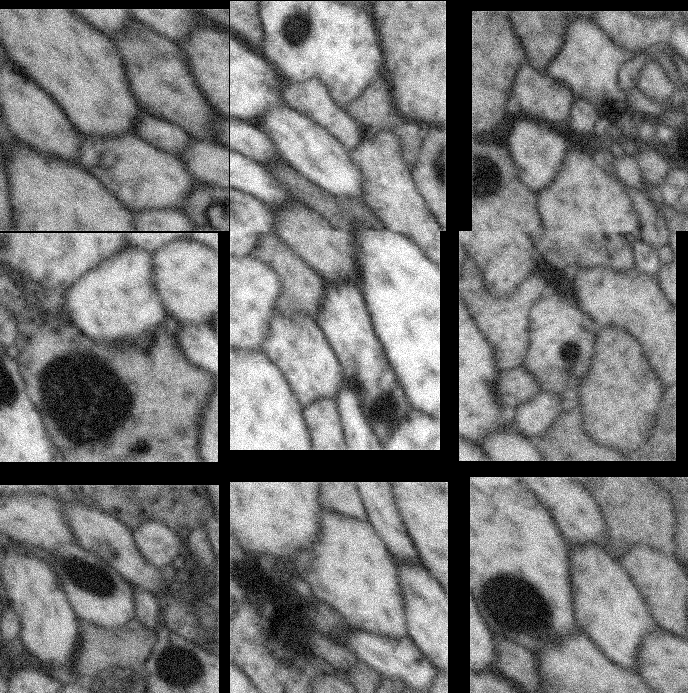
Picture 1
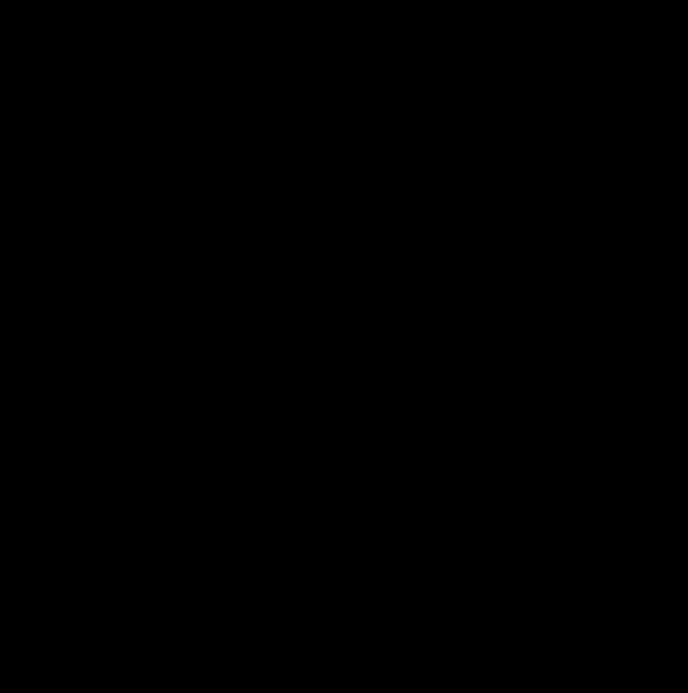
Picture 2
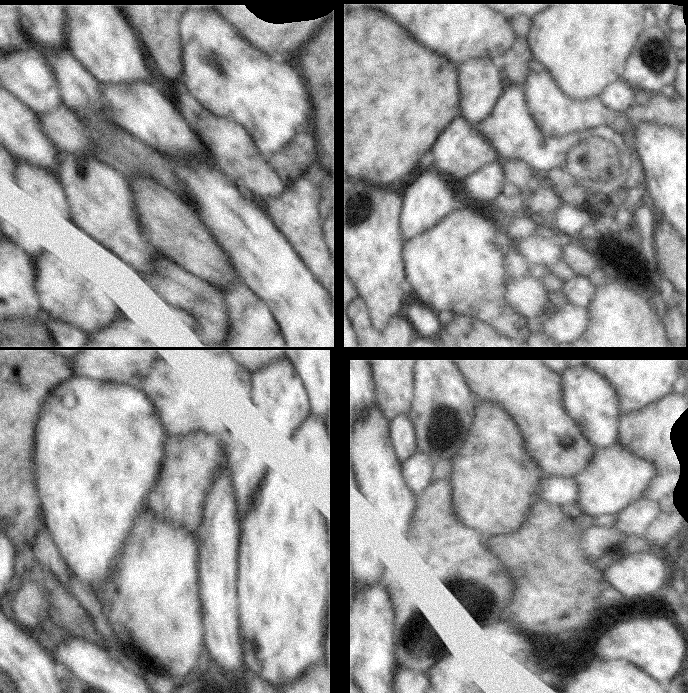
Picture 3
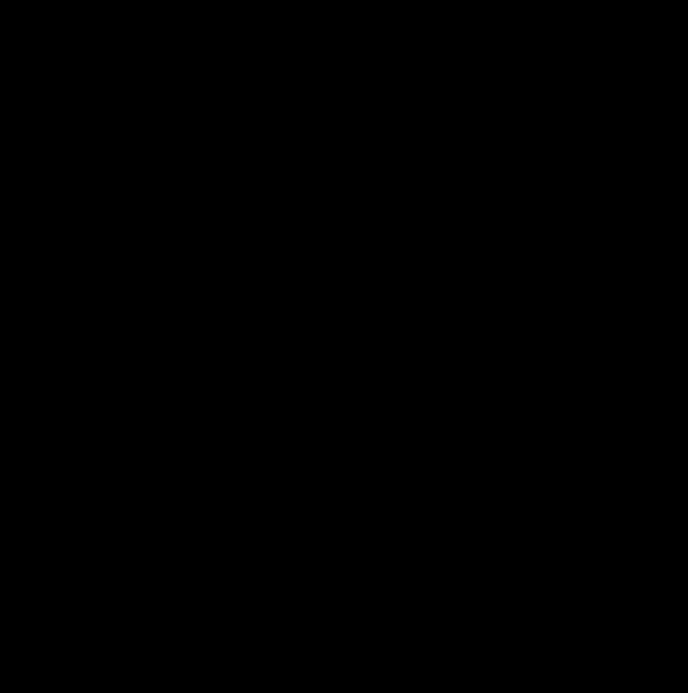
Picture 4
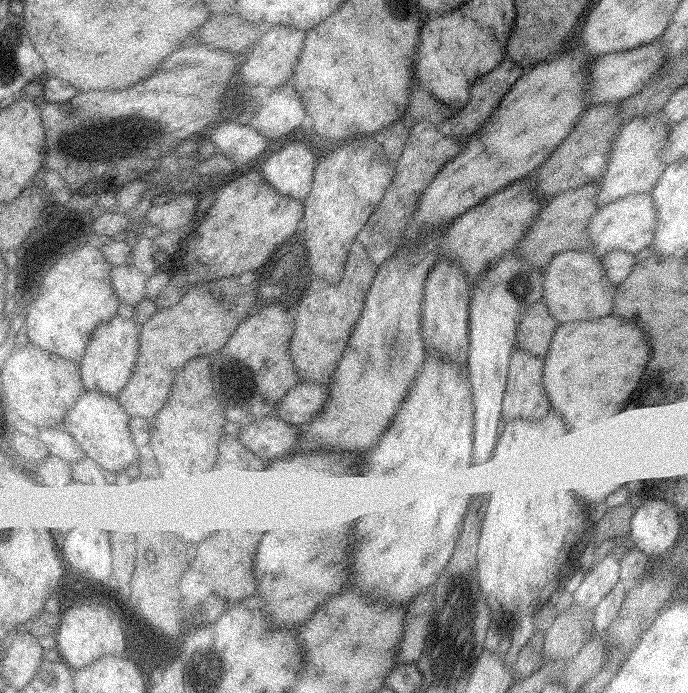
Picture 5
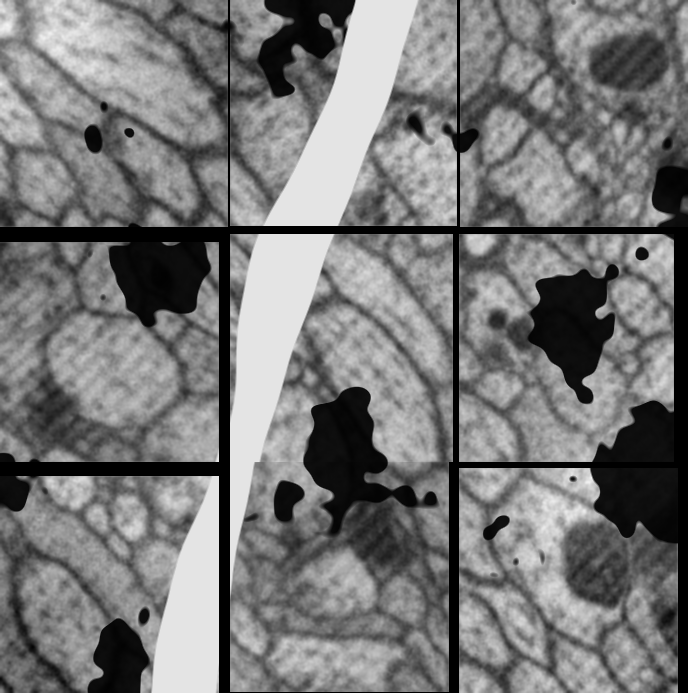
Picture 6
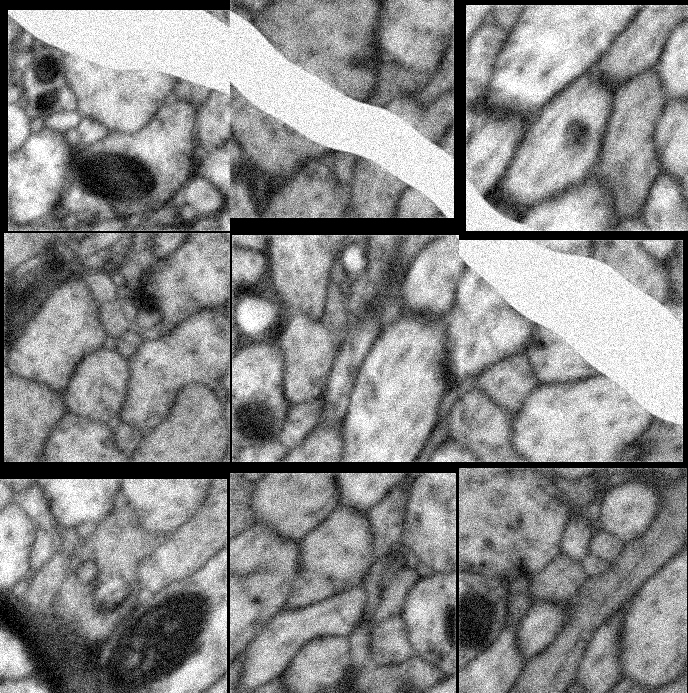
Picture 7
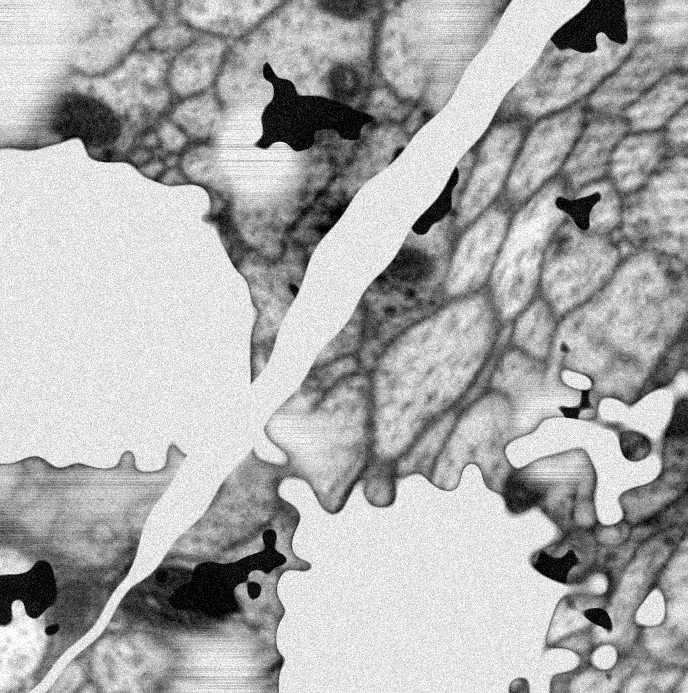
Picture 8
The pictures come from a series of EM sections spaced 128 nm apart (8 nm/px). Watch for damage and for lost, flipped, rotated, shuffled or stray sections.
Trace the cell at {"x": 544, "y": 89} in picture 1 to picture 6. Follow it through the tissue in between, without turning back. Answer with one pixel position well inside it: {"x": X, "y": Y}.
{"x": 517, "y": 70}

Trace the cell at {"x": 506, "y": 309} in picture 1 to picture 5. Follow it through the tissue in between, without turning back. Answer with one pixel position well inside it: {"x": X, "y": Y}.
{"x": 323, "y": 318}

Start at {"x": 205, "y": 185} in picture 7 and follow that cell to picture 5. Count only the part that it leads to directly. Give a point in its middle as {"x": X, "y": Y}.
{"x": 246, "y": 147}

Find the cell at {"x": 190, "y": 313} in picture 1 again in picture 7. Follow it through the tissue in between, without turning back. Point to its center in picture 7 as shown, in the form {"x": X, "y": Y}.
{"x": 686, "y": 143}

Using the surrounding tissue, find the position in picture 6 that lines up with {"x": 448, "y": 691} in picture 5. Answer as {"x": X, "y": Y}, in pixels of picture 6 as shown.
{"x": 400, "y": 592}

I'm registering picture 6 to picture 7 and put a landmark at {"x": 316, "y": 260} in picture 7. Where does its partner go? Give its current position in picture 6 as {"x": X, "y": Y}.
{"x": 419, "y": 192}

